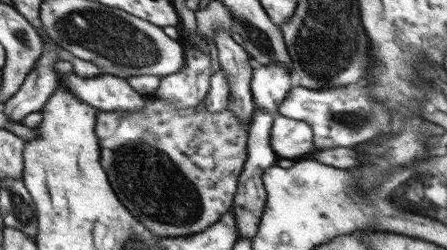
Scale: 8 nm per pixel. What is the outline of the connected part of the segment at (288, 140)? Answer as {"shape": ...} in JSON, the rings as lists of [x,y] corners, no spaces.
{"shape":[[[277,117],[271,130],[270,145],[279,158],[298,160],[312,152],[314,134],[308,123]]]}

